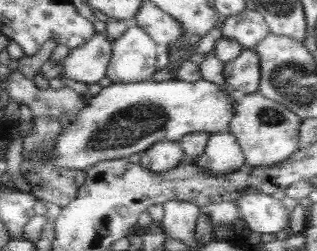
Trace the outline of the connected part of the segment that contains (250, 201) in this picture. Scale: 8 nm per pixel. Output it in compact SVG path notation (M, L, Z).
M244 194L237 199L237 204L246 221L246 232L278 233L291 227L291 209L270 194Z

